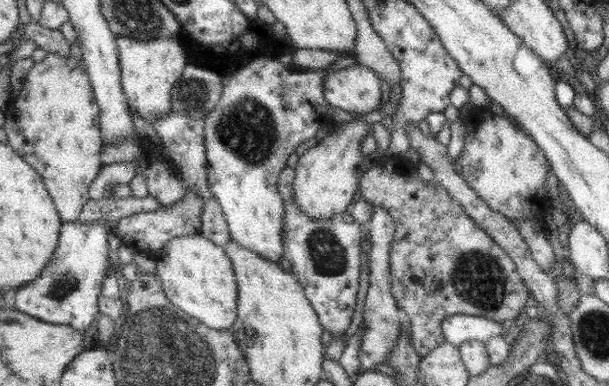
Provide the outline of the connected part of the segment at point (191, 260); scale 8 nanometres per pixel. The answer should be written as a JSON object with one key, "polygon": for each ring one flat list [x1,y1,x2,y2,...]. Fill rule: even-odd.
{"polygon":[[204,235,187,236,172,239,162,250,156,252,156,256,158,275,164,280,165,291,173,303,213,329,233,329,239,319,240,282,239,275,236,274,236,264,226,248]]}

